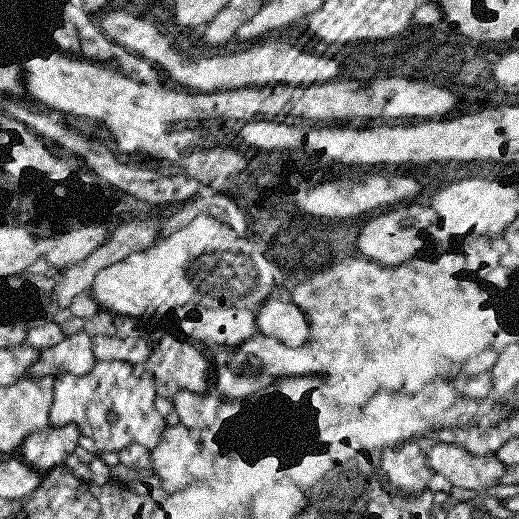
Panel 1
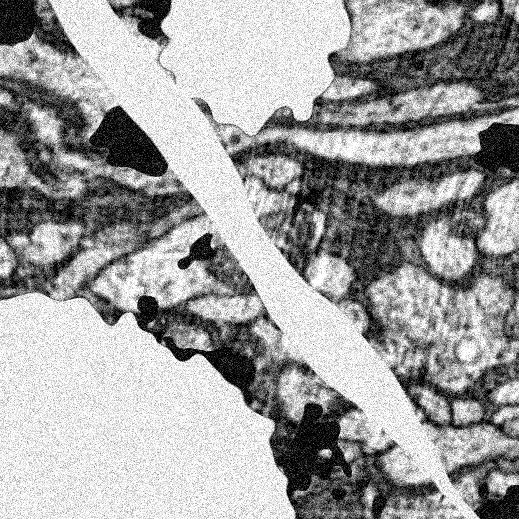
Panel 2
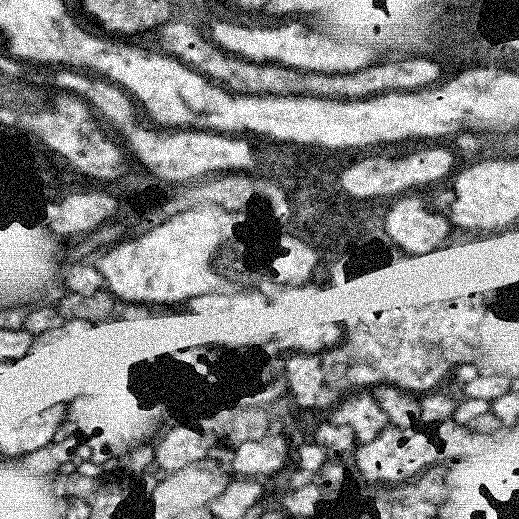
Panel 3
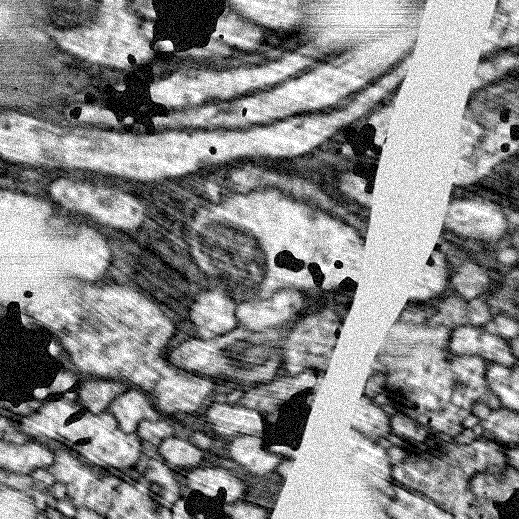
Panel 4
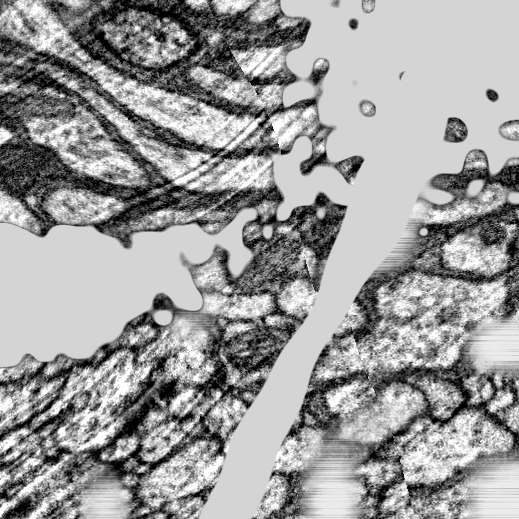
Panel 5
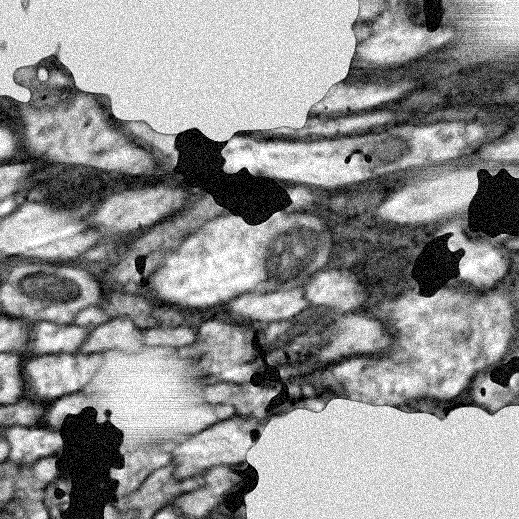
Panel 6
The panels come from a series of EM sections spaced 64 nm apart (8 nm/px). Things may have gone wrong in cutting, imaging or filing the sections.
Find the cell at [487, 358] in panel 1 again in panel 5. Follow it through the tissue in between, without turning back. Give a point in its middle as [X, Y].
[503, 399]

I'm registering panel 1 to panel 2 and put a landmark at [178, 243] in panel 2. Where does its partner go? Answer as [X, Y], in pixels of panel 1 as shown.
[172, 248]

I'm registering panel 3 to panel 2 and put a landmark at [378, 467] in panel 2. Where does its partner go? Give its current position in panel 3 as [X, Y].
[359, 456]

